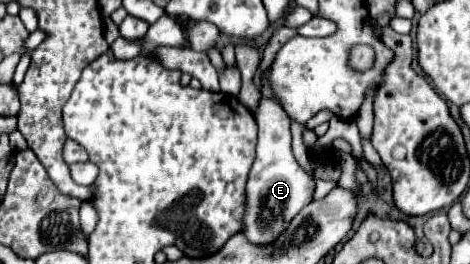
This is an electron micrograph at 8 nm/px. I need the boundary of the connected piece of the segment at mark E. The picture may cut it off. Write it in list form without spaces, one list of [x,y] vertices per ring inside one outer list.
[[[261,98],[255,108],[255,118],[259,124],[259,142],[257,142],[257,160],[251,168],[247,182],[247,214],[245,214],[245,234],[251,242],[269,242],[281,234],[283,226],[313,200],[315,182],[313,178],[297,164],[291,152],[291,132],[289,116],[275,98]]]

